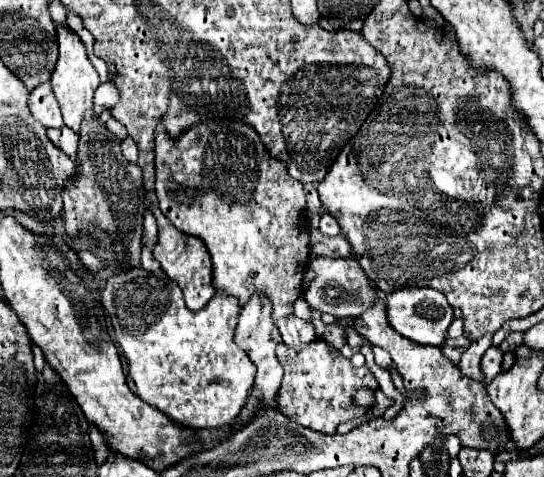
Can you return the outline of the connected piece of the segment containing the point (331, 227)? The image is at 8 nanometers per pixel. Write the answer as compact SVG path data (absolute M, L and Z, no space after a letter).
M322 213L322 217L320 217L320 231L324 235L338 235L340 233L338 221L334 221L334 217L330 217L330 213Z

